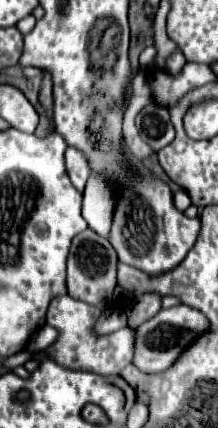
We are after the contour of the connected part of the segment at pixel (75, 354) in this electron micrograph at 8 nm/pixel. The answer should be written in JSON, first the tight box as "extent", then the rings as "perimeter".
{"extent":[47,294,135,376],"perimeter":[[[67,294],[53,298],[47,312],[47,324],[53,324],[53,328],[57,328],[61,336],[57,336],[57,340],[47,348],[49,358],[57,360],[57,364],[65,364],[65,368],[81,368],[87,372],[97,372],[101,376],[119,374],[127,364],[131,364],[135,332],[131,326],[125,326],[113,334],[97,336],[93,332],[93,322],[97,322],[97,318],[99,318],[97,306],[89,306]]]}

